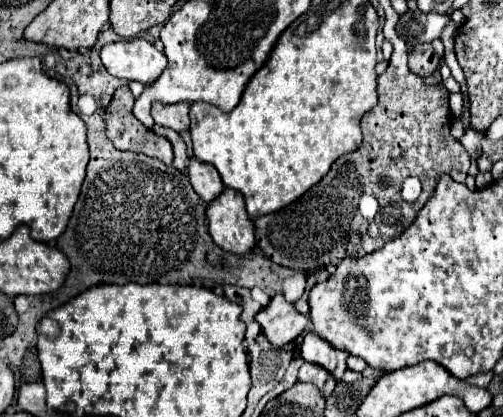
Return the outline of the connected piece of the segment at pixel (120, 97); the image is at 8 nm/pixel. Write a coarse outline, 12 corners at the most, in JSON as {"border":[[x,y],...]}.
{"border":[[128,85],[116,89],[104,113],[116,149],[146,153],[166,165],[174,153],[166,137],[132,113]]}

